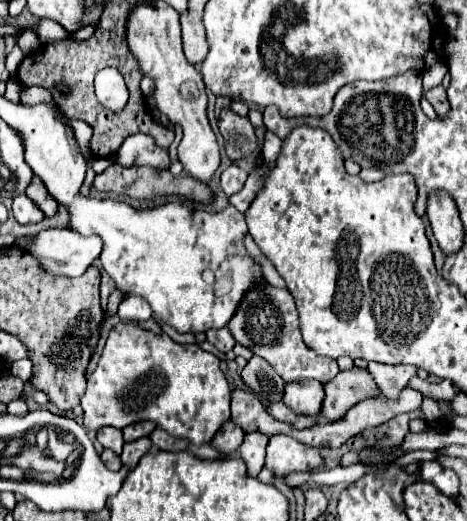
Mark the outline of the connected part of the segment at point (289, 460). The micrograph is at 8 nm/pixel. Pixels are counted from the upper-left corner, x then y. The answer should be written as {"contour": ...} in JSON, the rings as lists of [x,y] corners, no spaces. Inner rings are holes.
{"contour":[[[279,434],[269,440],[267,444],[267,458],[265,468],[273,474],[285,478],[291,472],[313,472],[323,464],[323,456],[319,450],[303,446],[295,442],[291,436]]]}

